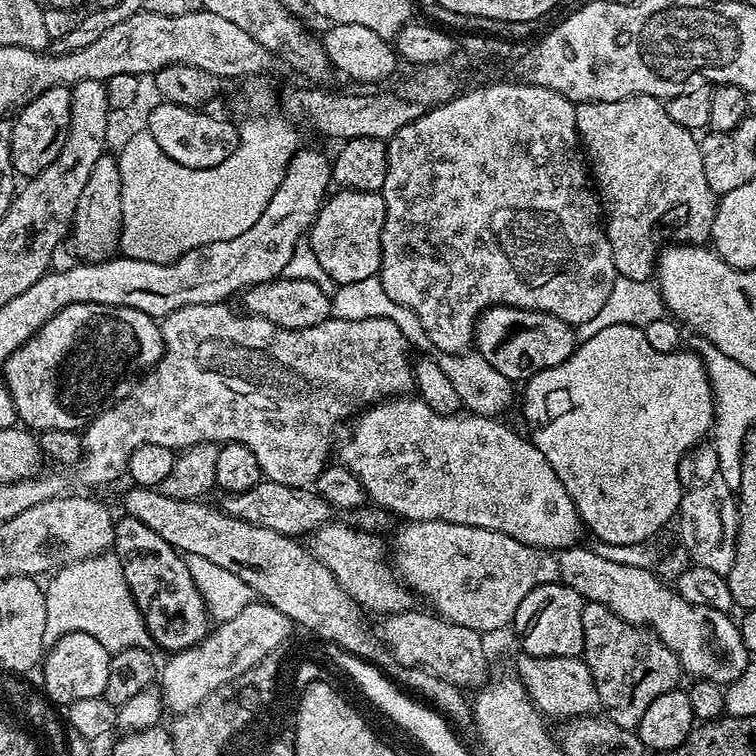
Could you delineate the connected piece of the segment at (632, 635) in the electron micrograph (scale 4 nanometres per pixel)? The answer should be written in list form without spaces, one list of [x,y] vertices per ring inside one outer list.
[[[585,603],[582,610],[584,650],[582,659],[594,678],[603,715],[618,726],[635,730],[642,714],[658,694],[677,687],[682,677],[678,658],[663,644],[656,633],[638,624],[631,624],[601,604]]]

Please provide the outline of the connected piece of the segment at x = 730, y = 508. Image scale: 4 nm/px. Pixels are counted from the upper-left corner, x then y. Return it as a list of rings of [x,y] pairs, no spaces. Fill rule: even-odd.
[[[704,442],[692,449],[688,455],[680,459],[680,540],[689,561],[698,566],[706,566],[706,570],[714,570],[718,574],[727,577],[730,566],[734,566],[734,554],[736,553],[736,531],[740,525],[740,509],[737,497],[733,489],[726,486],[726,482],[720,473],[718,466],[718,454],[711,443]]]

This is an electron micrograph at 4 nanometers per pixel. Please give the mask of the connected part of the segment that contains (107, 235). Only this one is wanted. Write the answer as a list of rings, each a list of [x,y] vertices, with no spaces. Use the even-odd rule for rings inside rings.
[[[105,154],[98,158],[86,186],[82,189],[82,198],[74,210],[70,229],[70,244],[76,247],[81,261],[95,262],[111,260],[117,255],[120,246],[120,219],[122,218],[122,190],[120,189],[120,161],[115,155]]]

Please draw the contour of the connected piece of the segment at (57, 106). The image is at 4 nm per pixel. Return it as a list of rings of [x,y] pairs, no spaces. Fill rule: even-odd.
[[[67,87],[47,88],[44,92],[37,92],[27,104],[19,109],[20,117],[12,120],[12,166],[15,175],[20,178],[37,176],[66,146],[66,134],[70,130],[70,91]]]

